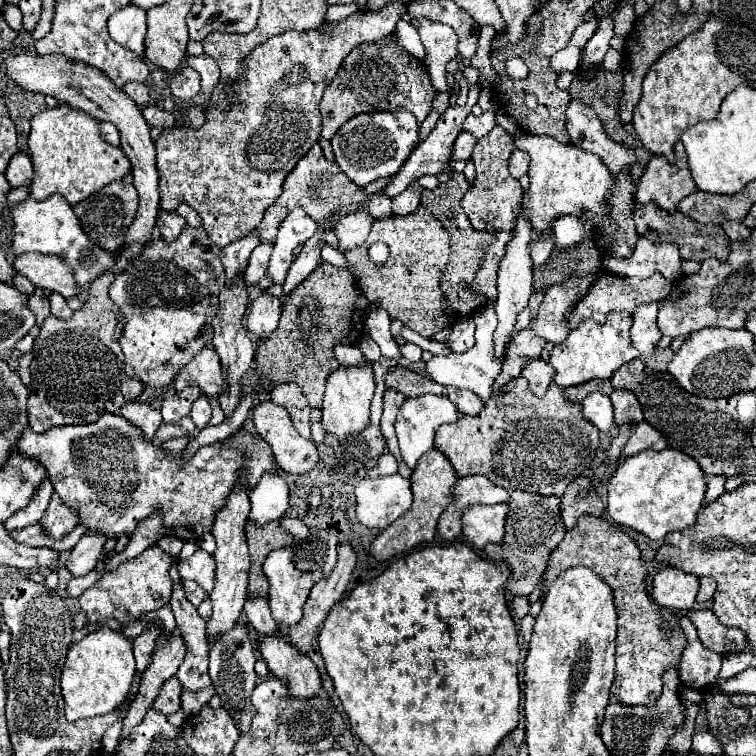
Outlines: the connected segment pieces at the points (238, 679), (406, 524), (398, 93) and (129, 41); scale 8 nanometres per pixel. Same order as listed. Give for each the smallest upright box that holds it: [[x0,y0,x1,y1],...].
[[208,623,256,733],[370,449,456,563],[320,33,438,139],[108,5,146,57]]

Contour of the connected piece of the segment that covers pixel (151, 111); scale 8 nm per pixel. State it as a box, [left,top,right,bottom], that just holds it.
[142,105,176,129]

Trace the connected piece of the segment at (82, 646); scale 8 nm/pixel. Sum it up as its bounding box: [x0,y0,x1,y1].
[62,625,136,721]

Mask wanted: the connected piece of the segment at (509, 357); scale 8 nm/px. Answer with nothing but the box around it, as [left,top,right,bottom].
[494,329,546,391]

